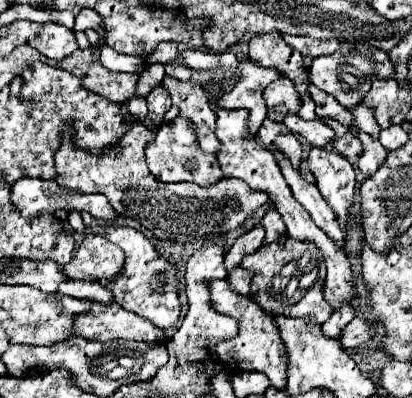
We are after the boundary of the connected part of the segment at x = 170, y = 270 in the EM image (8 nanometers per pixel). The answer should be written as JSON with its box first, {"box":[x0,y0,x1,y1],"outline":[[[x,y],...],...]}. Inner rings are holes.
{"box":[98,225,180,331],"outline":[[[106,225],[102,227],[102,235],[110,239],[114,245],[118,245],[124,251],[126,259],[124,259],[120,275],[116,275],[114,279],[100,279],[98,283],[112,291],[114,301],[120,307],[152,321],[158,329],[164,329],[164,331],[174,329],[180,319],[176,265],[172,265],[164,255],[160,255],[154,243],[148,237],[144,237],[140,231],[136,231],[134,227]]]}

